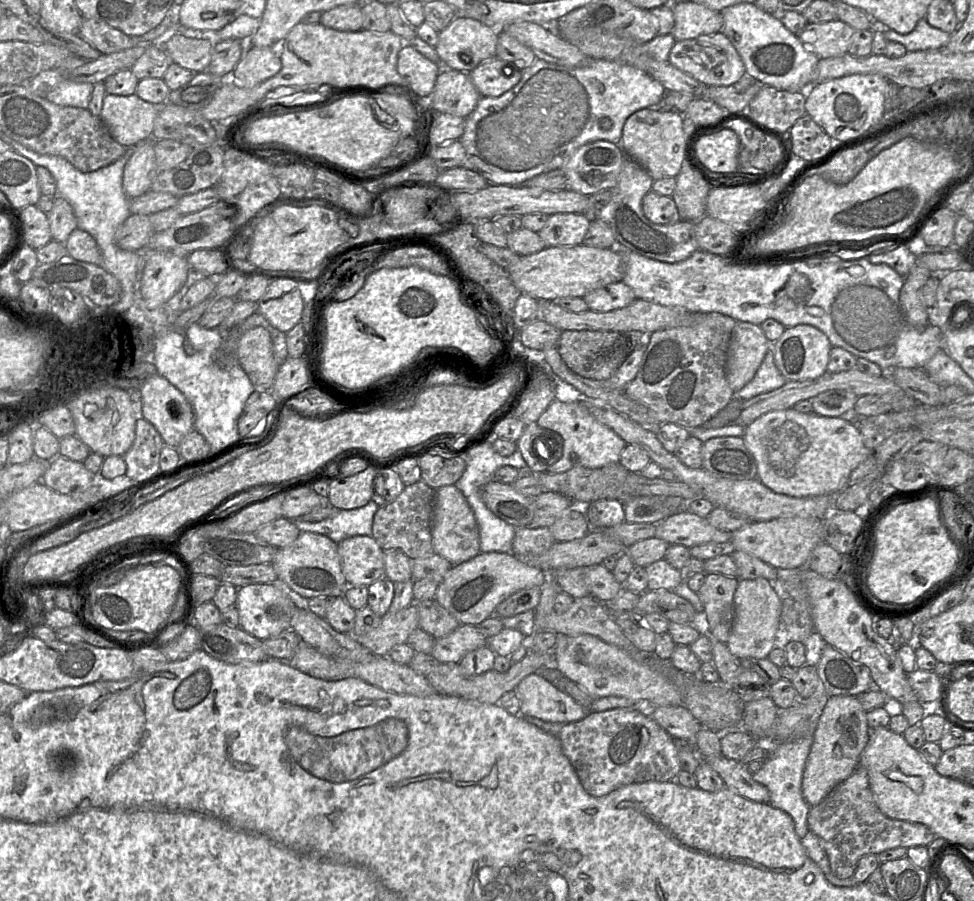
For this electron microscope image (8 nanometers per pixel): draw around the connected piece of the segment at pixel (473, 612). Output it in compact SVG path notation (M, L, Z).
M479 553L472 559L453 567L438 585L435 599L451 613L460 624L477 625L494 612L495 608L512 594L531 587L542 587L548 574L530 566L513 553Z

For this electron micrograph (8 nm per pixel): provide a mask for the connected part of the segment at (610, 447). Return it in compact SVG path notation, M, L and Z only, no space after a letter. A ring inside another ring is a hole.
M553 400L540 415L536 424L559 433L564 441L562 457L547 470L551 474L563 473L575 466L600 468L609 463L618 462L626 446L625 441L619 435L600 423L586 406L577 402Z

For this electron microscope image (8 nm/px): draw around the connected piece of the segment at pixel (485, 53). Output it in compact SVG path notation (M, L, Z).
M458 15L439 32L435 48L444 68L469 73L482 61L496 56L497 41L498 29Z

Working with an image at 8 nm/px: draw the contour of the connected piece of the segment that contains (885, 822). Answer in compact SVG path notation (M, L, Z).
M858 765L853 774L839 783L819 804L811 806L809 830L819 838L833 874L839 879L852 876L861 857L898 848L928 846L936 835L925 825L885 816L876 805L867 770Z

